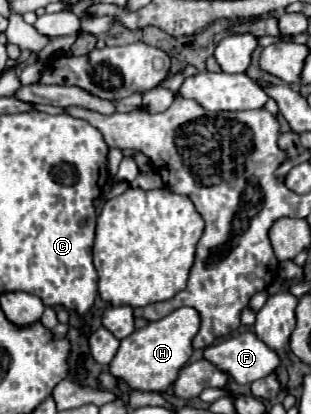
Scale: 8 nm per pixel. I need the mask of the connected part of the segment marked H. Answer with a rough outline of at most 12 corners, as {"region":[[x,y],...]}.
{"region":[[195,309],[125,337],[109,373],[165,391],[193,353]]}

